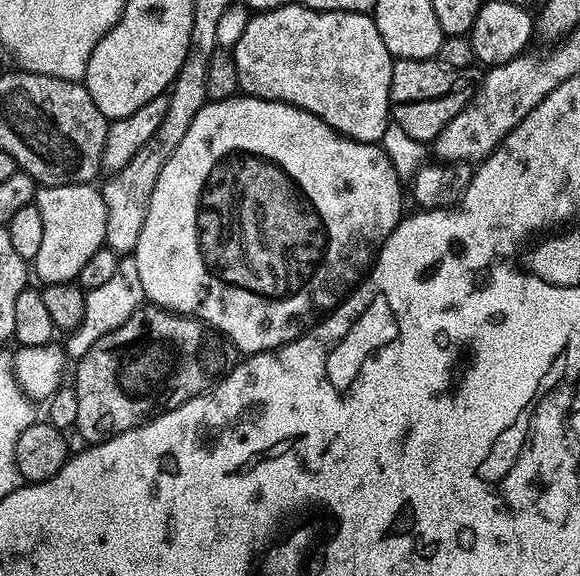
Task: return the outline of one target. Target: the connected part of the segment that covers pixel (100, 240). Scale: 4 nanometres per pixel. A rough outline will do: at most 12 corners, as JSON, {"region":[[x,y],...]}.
{"region":[[91,183],[45,185],[33,260],[43,285],[75,281],[105,245]]}

